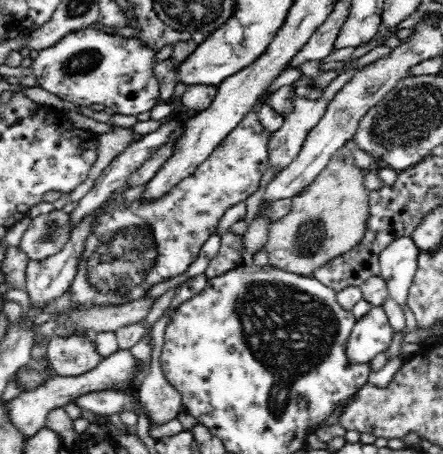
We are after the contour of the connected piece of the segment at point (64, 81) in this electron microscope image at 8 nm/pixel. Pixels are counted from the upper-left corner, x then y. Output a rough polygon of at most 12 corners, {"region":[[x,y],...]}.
{"region":[[85,27],[33,59],[38,86],[141,117],[159,102],[138,37]]}

